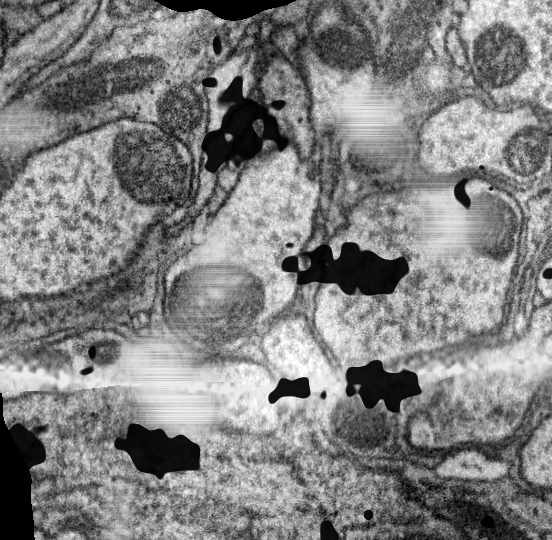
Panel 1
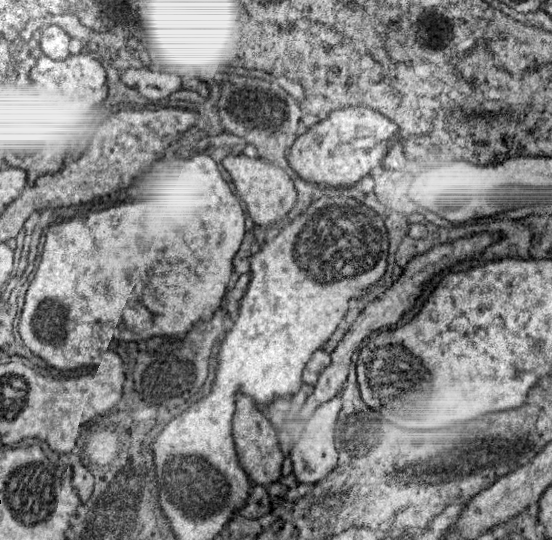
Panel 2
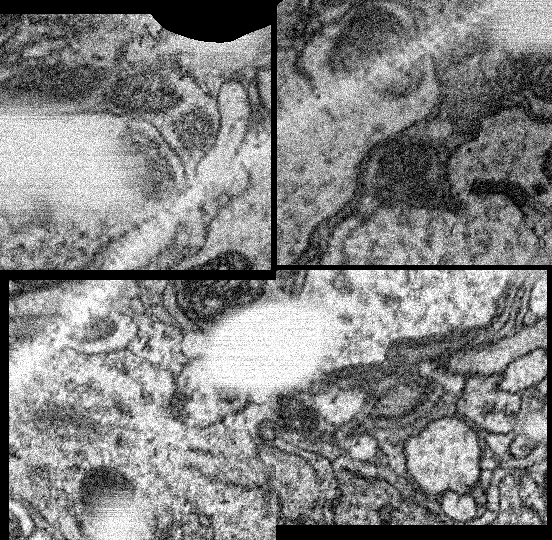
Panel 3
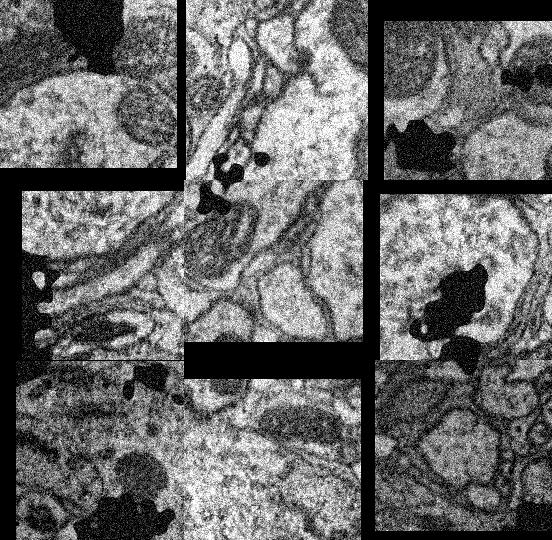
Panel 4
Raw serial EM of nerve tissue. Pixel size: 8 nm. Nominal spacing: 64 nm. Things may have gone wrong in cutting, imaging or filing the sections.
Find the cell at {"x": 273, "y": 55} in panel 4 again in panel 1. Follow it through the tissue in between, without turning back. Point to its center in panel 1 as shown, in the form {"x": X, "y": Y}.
{"x": 284, "y": 92}

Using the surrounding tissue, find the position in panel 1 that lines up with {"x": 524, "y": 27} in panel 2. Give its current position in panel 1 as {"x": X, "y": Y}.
{"x": 106, "y": 522}

